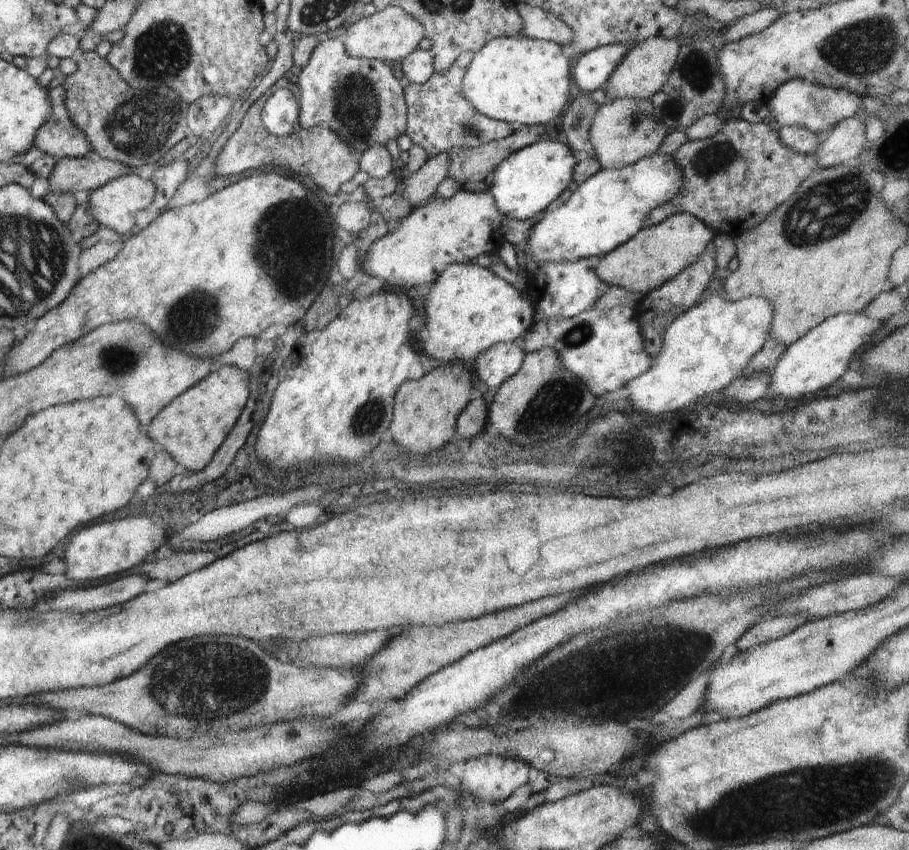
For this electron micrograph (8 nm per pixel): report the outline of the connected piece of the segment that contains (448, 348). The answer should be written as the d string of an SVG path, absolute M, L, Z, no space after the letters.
M478 263L450 264L444 268L444 272L440 272L440 276L436 278L426 295L428 296L426 316L422 314L418 322L419 329L415 340L418 344L424 342L424 350L428 352L429 356L434 356L438 360L446 360L446 362L462 360L462 362L470 362L468 365L472 365L474 360L490 346L513 342L520 335L528 332L528 328L534 323L532 318L535 306L528 297L522 298L522 293L493 274L488 268L480 267Z

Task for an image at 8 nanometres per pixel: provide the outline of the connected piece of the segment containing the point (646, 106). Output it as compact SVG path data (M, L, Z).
M622 98L607 102L598 108L589 138L602 169L620 170L657 153L668 134L668 128L656 120L650 99Z

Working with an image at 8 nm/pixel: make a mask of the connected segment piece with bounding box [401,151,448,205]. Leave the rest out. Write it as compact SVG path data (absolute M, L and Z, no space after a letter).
M445 151L434 157L429 157L428 161L423 166L420 166L416 172L406 174L401 182L402 186L404 186L404 190L401 190L401 195L404 196L411 205L428 203L429 200L436 195L438 186L442 183L442 180L447 178L446 174L448 174L448 154L446 154Z

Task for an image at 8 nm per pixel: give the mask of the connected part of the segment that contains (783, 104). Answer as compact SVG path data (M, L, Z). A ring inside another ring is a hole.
M788 80L780 86L772 96L767 105L770 114L774 118L776 127L800 126L808 128L814 134L825 135L832 127L840 124L842 120L855 117L856 112L860 110L862 99L848 90L834 90L826 86L818 86L808 80Z

